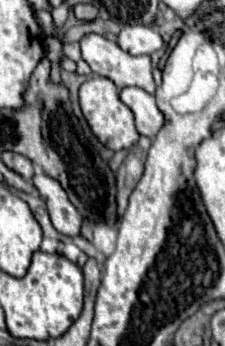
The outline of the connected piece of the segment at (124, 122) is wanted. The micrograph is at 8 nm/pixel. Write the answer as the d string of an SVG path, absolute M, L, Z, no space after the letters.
M94 75L80 87L80 105L82 105L82 113L84 113L90 129L96 133L96 137L106 147L110 147L114 151L132 147L140 137L136 131L136 125L134 125L134 113L130 111L130 107L126 107L120 101L118 93L120 93L118 87L108 77L100 77L100 75Z

